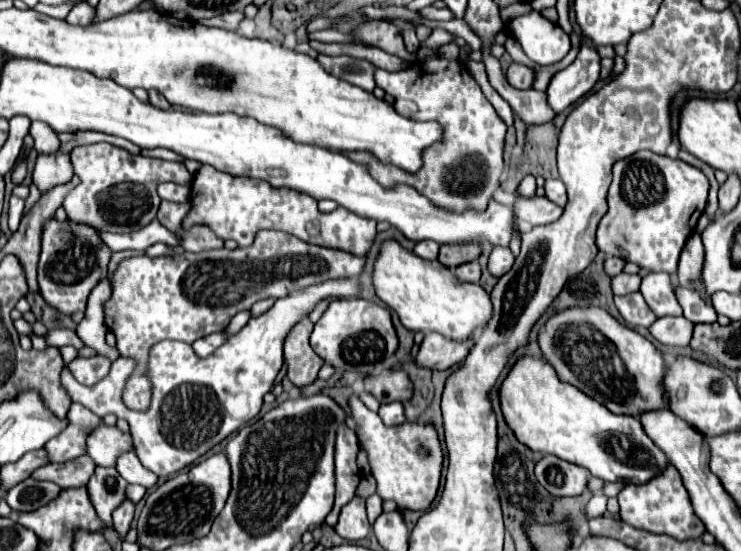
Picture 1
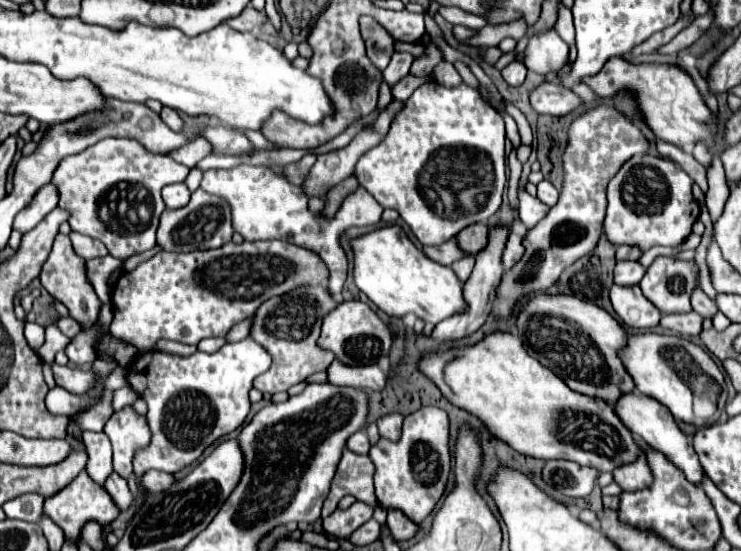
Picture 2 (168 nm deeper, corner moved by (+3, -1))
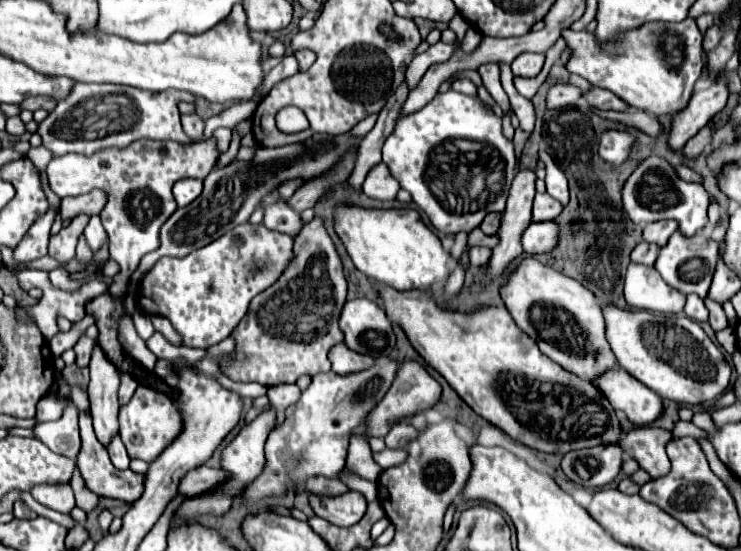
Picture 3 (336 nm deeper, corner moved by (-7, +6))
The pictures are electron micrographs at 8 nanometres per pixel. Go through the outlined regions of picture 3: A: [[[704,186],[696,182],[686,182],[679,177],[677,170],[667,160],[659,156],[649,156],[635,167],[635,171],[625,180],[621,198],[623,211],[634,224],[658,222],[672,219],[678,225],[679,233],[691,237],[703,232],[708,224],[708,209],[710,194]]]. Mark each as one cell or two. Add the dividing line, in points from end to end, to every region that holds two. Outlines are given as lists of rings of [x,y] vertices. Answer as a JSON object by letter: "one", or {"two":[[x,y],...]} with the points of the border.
{"A":"one"}

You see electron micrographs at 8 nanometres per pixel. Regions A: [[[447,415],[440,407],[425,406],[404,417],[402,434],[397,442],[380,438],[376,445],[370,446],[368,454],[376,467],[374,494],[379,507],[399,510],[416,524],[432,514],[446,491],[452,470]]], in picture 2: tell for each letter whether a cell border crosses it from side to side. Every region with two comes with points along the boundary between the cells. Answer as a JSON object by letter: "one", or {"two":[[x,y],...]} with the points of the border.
{"A":"one"}

